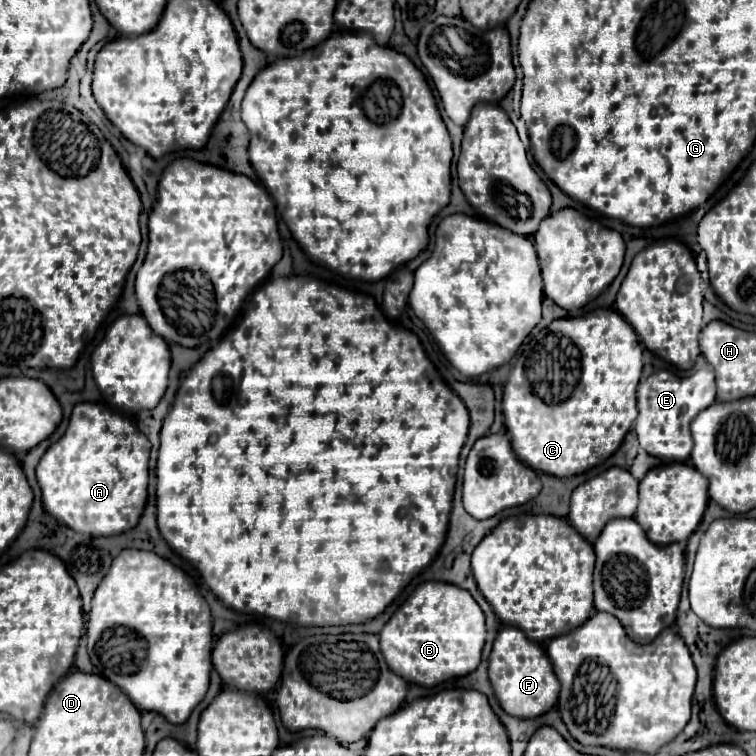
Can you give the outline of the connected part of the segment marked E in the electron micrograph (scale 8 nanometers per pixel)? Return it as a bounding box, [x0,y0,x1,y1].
[635,363,715,461]

